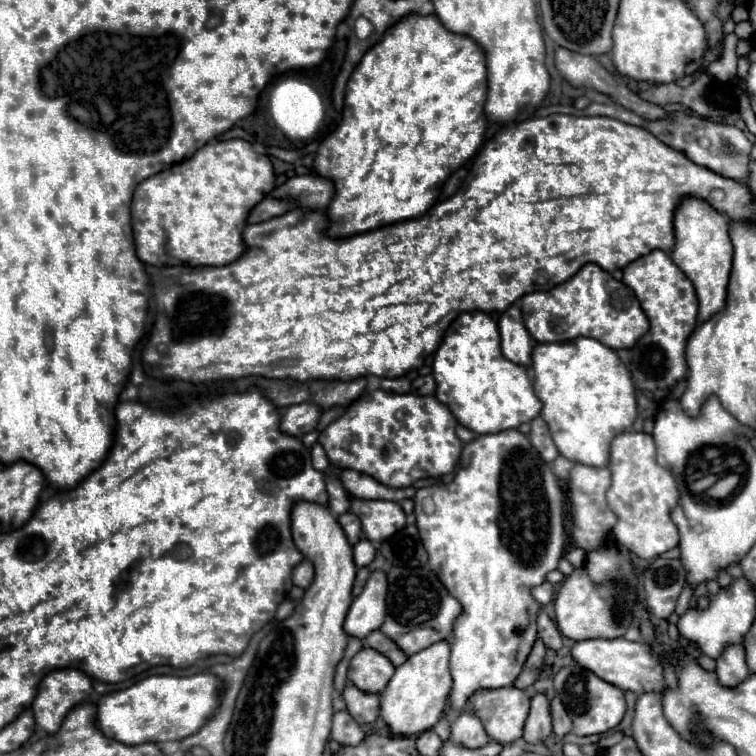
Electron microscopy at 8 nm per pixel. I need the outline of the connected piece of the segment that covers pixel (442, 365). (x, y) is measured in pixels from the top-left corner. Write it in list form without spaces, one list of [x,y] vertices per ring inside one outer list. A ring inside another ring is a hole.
[[[464,312],[450,324],[444,342],[436,350],[432,374],[438,384],[436,398],[450,408],[450,412],[456,416],[456,420],[462,426],[470,428],[476,434],[492,434],[492,432],[518,428],[524,422],[532,422],[542,410],[542,402],[534,394],[532,382],[528,378],[528,370],[502,356],[498,326],[494,318],[486,312]]]

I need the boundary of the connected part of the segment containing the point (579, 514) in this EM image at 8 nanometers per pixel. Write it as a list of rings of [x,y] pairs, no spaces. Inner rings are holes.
[[[576,464],[570,470],[568,482],[568,496],[570,496],[570,512],[572,512],[572,546],[584,550],[586,554],[592,550],[602,548],[606,536],[612,532],[616,524],[616,514],[608,508],[606,490],[610,484],[610,470],[608,468],[594,468]]]

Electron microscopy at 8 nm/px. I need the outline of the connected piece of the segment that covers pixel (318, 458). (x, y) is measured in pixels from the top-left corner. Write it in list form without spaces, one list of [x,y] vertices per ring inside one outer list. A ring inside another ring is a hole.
[[[318,442],[312,446],[312,464],[316,470],[328,470],[330,468],[330,460]]]

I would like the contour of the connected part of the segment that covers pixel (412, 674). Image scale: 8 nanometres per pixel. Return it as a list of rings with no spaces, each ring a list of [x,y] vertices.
[[[440,640],[426,650],[408,656],[408,660],[396,668],[394,676],[390,678],[388,686],[382,692],[380,716],[388,724],[392,734],[398,736],[418,736],[430,730],[442,716],[448,694],[452,690],[452,676],[450,676],[450,642]]]

